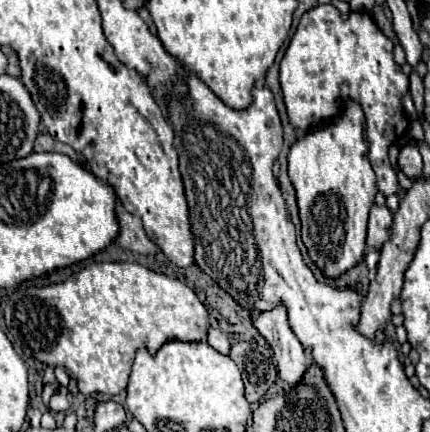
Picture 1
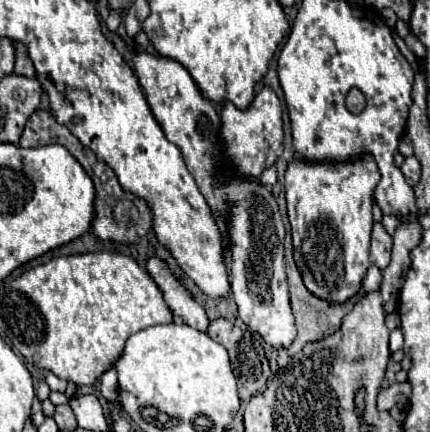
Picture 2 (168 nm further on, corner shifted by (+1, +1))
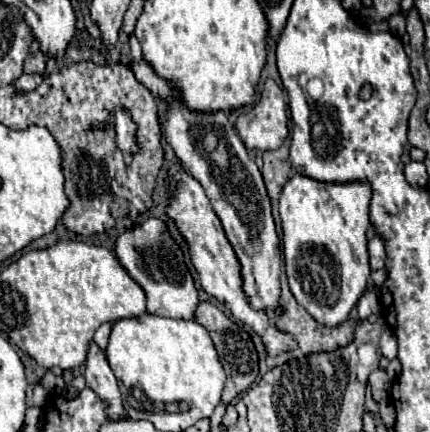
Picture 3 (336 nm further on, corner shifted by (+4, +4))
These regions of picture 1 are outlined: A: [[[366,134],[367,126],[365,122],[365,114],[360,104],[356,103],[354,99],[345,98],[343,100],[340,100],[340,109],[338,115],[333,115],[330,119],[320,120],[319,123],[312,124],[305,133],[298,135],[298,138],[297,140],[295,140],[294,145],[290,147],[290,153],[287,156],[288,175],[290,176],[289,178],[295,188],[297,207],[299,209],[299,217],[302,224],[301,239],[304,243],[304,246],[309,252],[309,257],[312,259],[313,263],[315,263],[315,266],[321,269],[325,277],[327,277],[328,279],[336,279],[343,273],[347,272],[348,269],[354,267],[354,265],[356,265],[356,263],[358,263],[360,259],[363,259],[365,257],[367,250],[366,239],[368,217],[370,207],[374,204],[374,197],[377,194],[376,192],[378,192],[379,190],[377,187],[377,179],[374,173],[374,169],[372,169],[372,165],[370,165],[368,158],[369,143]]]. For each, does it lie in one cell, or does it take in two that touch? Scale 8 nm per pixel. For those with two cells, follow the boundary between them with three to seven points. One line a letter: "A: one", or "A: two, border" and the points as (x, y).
A: one

